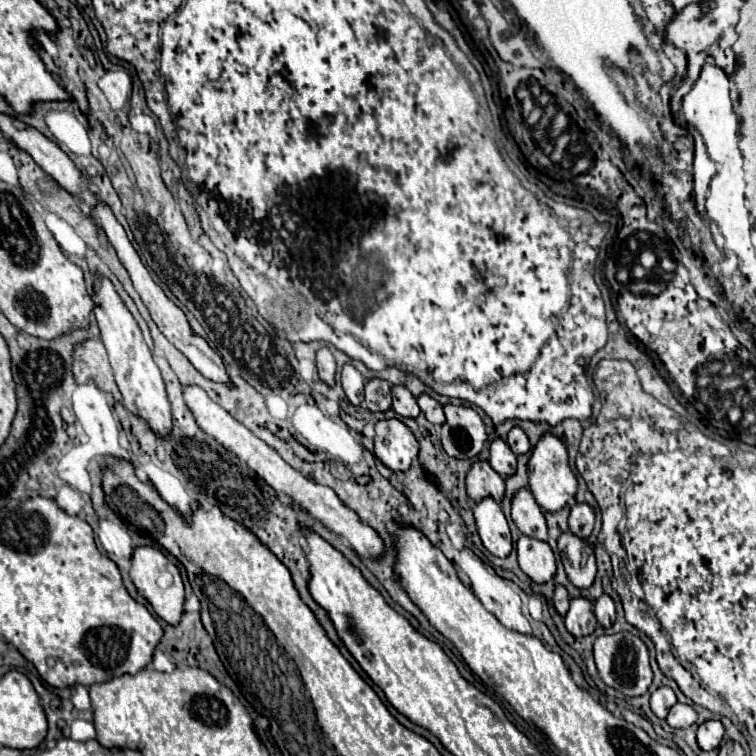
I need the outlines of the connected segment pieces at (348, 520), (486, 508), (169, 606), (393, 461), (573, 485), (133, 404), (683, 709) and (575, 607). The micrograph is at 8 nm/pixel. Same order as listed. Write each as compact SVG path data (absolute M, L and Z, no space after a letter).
M195 384L183 386L183 398L185 404L189 406L189 410L193 412L199 428L207 434L213 436L225 450L233 452L239 460L243 460L259 478L263 478L277 494L287 494L289 498L293 498L303 510L307 510L313 518L321 520L327 528L331 528L333 532L337 532L339 536L343 536L353 550L359 556L383 556L385 554L385 546L383 546L383 538L379 536L379 532L375 528L371 528L369 524L365 524L357 512L353 512L351 508L345 506L345 502L329 488L323 484L317 484L313 480L309 480L307 476L303 476L301 472L297 472L293 466L289 466L273 448L269 448L269 444L265 444L261 438L253 436L253 432L249 432L249 428L245 428L239 420L233 420L233 416L229 416L229 412L225 412L225 408L221 408L219 404L215 404L207 392Z
M487 496L487 498L483 498L481 502L475 504L473 514L475 514L477 532L481 536L483 546L493 556L505 558L513 548L513 540L511 540L509 524L503 516L501 506L491 496Z
M137 546L133 550L133 556L131 556L129 576L131 576L133 584L137 586L139 594L149 600L149 604L153 606L153 610L155 610L155 614L159 618L163 618L169 624L177 624L179 622L179 618L183 614L185 588L183 588L183 580L181 580L179 568L161 550L153 548L153 546Z
M391 418L391 420L379 420L375 424L375 456L391 470L407 470L411 466L411 460L417 458L417 450L419 450L419 444L413 436L413 432L397 418Z
M543 434L539 438L539 442L535 444L529 462L527 462L527 470L529 470L529 490L533 492L533 498L537 500L537 504L547 510L547 512L557 512L561 510L567 502L571 502L575 498L577 492L577 478L573 474L573 470L569 468L569 460L567 460L567 448L561 442L561 438L557 438L555 434Z
M95 278L93 298L97 304L93 312L101 330L101 340L109 354L109 362L113 366L115 382L123 394L123 406L135 416L143 418L157 436L161 438L169 436L169 428L173 428L173 422L171 422L171 404L167 400L165 382L161 378L157 364L153 362L153 356L141 336L137 322L133 320L131 312L125 308L123 300L117 296L113 284L107 278Z
M677 702L671 710L669 710L669 716L667 716L667 724L671 728L689 728L697 722L697 712L693 710L693 706L689 704L681 704Z
M579 596L571 600L571 606L565 614L565 626L573 636L587 636L595 630L597 618L593 612L593 602Z

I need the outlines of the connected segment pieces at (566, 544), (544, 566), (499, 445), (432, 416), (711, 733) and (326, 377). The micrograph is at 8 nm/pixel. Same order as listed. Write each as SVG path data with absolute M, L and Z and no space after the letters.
M563 532L559 536L557 544L559 544L561 562L565 566L569 580L577 588L591 586L595 580L595 574L597 574L593 548L579 536L573 536L573 532Z
M521 534L517 540L517 556L521 570L533 582L549 582L555 576L555 556L547 542Z
M495 438L489 446L489 464L493 466L493 470L497 470L501 476L509 476L515 472L517 460L515 454L511 452L509 444L501 438Z
M421 392L421 396L417 396L417 402L419 402L421 412L425 414L425 418L431 424L443 424L445 422L445 414L443 414L441 404L435 398L431 398L427 392Z
M707 720L697 728L697 742L703 750L715 750L723 740L725 728L719 720Z
M321 346L317 350L317 370L319 370L319 378L327 384L333 384L335 378L335 358L329 352L329 348Z

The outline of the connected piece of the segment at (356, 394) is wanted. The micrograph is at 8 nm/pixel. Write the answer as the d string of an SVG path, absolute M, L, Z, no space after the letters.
M345 364L341 370L341 384L345 390L345 396L349 398L351 404L361 404L363 402L363 376L353 364Z

